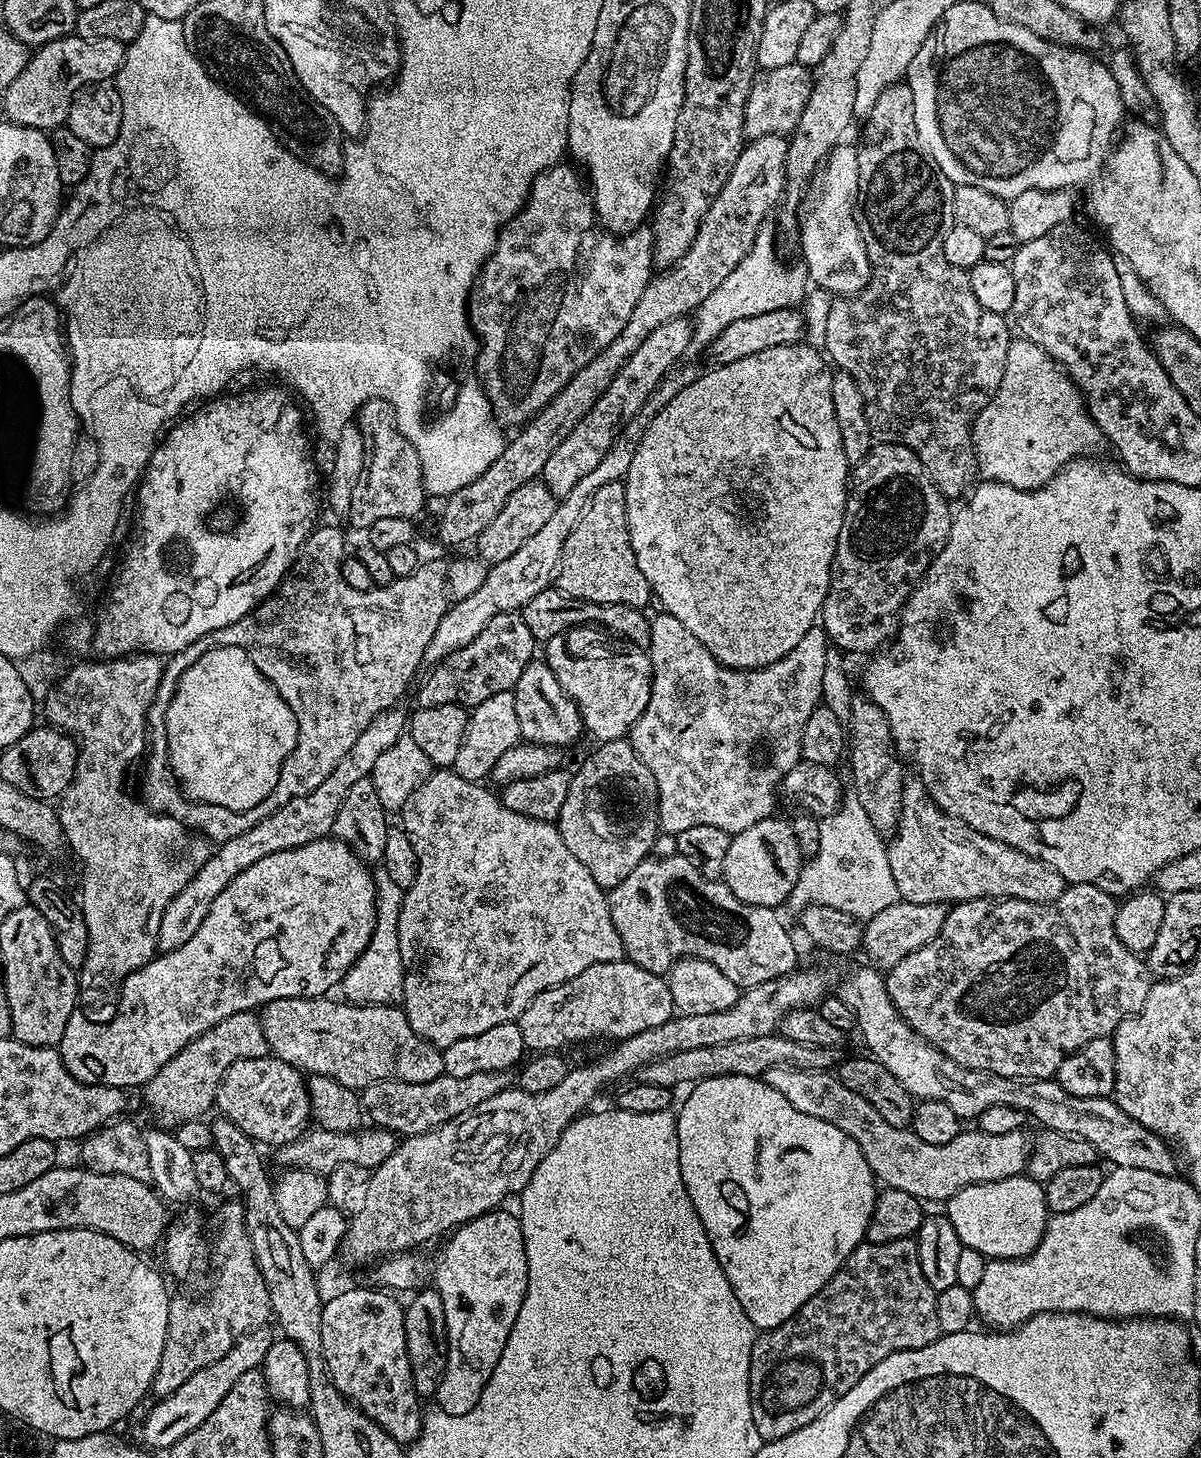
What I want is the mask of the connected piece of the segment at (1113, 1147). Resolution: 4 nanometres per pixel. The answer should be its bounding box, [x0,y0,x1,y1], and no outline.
[838,967,1178,1175]

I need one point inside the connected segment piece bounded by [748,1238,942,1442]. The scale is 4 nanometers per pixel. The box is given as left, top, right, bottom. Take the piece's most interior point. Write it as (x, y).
(878, 1303)

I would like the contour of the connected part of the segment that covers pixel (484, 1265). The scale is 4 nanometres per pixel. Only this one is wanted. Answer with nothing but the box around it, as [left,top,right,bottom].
[431,1210,528,1414]

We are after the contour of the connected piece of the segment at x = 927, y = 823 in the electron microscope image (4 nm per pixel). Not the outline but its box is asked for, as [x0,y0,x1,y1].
[887,778,1066,906]

